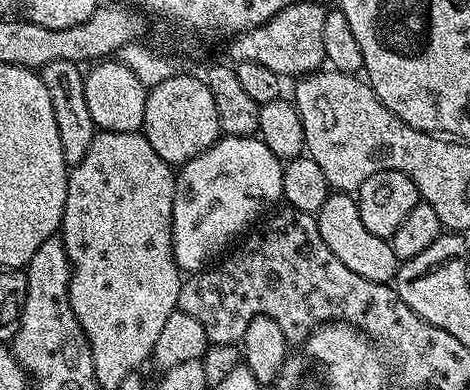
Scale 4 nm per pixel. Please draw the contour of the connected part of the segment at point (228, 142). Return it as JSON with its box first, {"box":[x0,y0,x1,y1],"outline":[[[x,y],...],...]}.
{"box":[171,135,284,275],"outline":[[[226,135],[220,136],[208,149],[201,151],[201,155],[189,159],[181,166],[175,179],[171,228],[173,255],[180,271],[190,275],[208,268],[216,258],[232,248],[231,240],[234,237],[242,238],[264,214],[276,208],[275,204],[280,204],[283,196],[283,166],[284,162],[277,155],[273,155],[273,151],[269,151],[269,147],[265,147],[265,143],[258,136]]]}

